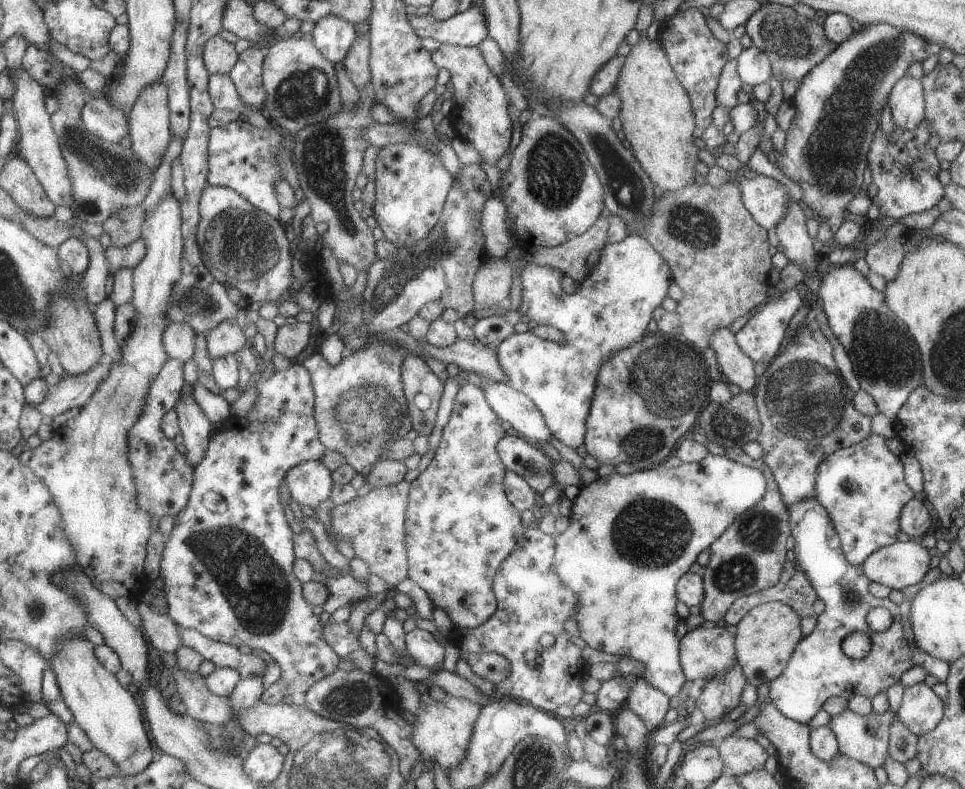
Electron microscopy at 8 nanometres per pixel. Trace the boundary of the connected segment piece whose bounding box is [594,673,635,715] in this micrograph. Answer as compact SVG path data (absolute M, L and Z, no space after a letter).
M617 673L613 678L600 683L594 708L615 714L625 705L626 696L634 678Z

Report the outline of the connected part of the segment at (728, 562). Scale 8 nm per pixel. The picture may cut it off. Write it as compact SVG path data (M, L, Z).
M739 446L726 449L725 456L733 462L757 469L766 480L763 496L747 510L740 512L727 528L708 547L710 559L700 572L703 581L703 598L700 615L705 624L712 626L723 618L737 597L744 597L773 586L780 577L785 559L785 540L789 538L790 526L786 506L770 468L762 459L753 460Z

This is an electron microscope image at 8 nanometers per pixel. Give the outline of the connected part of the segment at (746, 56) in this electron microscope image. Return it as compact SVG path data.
M752 44L746 49L742 49L736 57L736 71L741 82L752 87L767 83L772 76L772 68L767 54Z

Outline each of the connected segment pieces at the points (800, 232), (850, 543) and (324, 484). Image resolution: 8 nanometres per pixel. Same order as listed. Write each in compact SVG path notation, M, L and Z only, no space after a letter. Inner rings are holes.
M789 196L784 217L781 217L781 220L774 226L778 242L783 246L783 253L788 259L788 262L791 261L799 263L804 268L804 274L814 271L815 265L819 260L819 254L813 251L813 247L811 245L813 239L807 232L805 221L805 214L803 213L801 206L797 204L796 200L791 199Z
M869 433L861 442L832 452L817 465L814 478L815 499L825 508L840 538L846 561L855 566L861 565L873 551L896 541L897 533L901 531L898 523L901 507L913 499L915 493L905 484L901 459L887 449L884 440L882 436ZM847 485L852 486L852 493L846 491Z
M323 459L308 460L296 465L286 477L292 498L299 505L317 508L321 502L331 498L331 471Z

